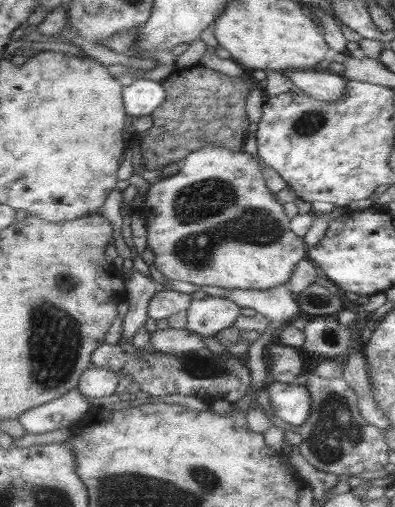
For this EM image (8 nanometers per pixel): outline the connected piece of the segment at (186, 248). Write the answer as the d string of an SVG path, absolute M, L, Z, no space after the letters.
M206 145L198 148L194 152L189 152L181 162L180 169L168 177L158 178L156 182L150 184L144 199L144 220L147 231L146 247L153 252L153 267L160 272L165 279L189 282L196 286L219 286L220 288L241 288L250 290L268 290L276 288L287 282L292 274L295 264L304 258L306 245L300 236L296 236L289 229L289 218L283 212L282 205L278 204L272 194L264 185L264 179L260 174L262 164L257 161L257 157L248 155L244 150L232 152L230 148L220 145Z

